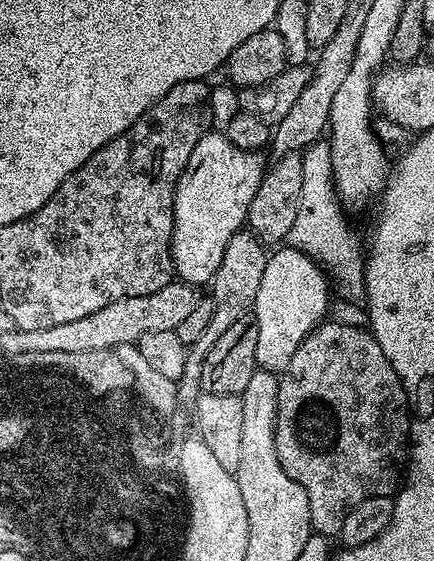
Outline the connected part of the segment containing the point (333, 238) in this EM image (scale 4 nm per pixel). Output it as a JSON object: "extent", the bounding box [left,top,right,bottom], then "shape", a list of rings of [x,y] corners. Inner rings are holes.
{"extent":[286,141,366,305],"shape":[[[328,141],[311,145],[302,153],[303,187],[298,215],[288,233],[286,243],[294,250],[303,251],[320,264],[334,280],[338,299],[347,303],[362,305],[366,301],[365,244],[351,228],[340,208],[333,180],[333,164]]]}

